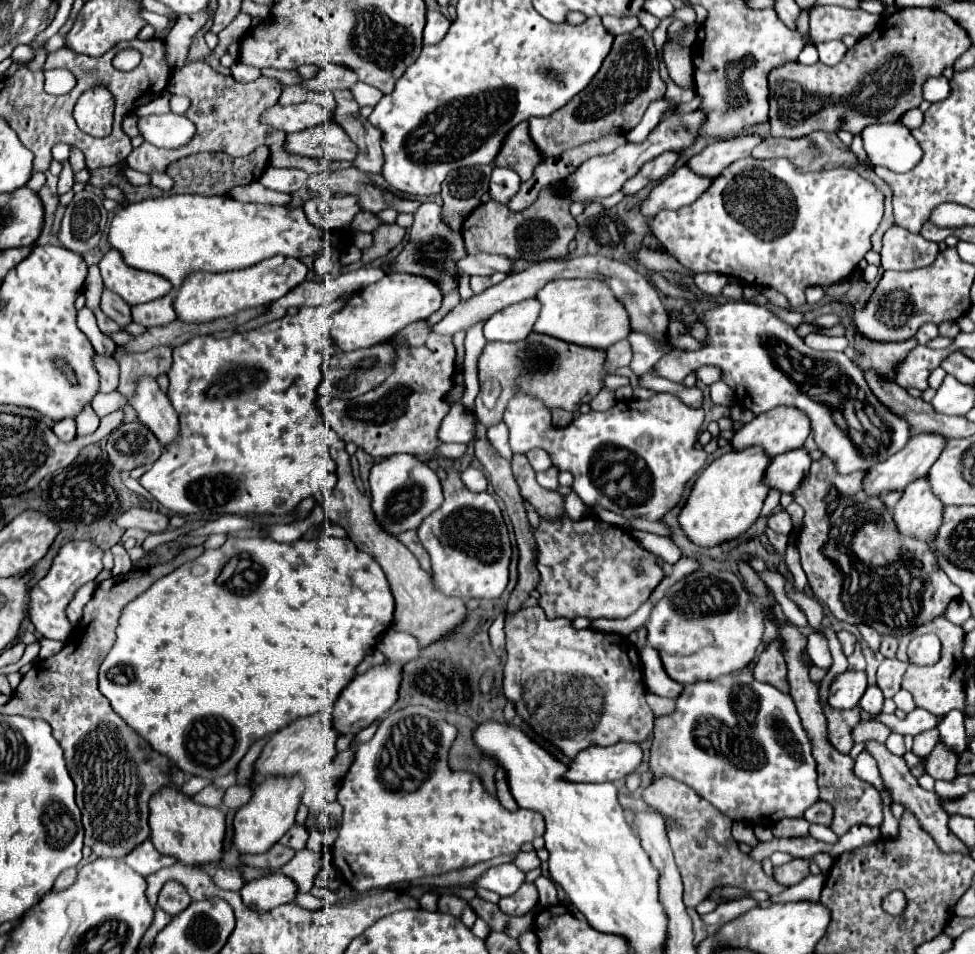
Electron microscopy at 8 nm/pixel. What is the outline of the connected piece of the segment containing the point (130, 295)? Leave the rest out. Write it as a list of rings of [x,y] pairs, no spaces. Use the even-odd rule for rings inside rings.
[[[113,248],[101,258],[99,268],[105,288],[119,294],[131,306],[161,298],[173,288],[169,280],[165,280],[159,274],[143,272],[127,266],[125,260],[121,260],[121,252]]]

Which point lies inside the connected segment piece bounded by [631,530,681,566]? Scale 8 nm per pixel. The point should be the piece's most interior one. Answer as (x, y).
(659, 545)

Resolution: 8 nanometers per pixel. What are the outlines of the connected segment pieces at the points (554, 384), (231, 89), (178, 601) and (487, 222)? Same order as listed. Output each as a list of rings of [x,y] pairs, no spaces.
[[[531,332],[525,340],[515,344],[487,344],[477,360],[481,390],[475,400],[475,414],[483,426],[491,428],[503,420],[503,410],[509,400],[523,392],[541,400],[551,412],[557,408],[575,412],[589,394],[595,396],[603,388],[603,362],[603,350],[569,344],[537,332]]]
[[[195,62],[195,64],[185,64],[175,76],[171,76],[167,90],[171,94],[185,94],[191,98],[191,106],[185,112],[185,116],[195,124],[197,132],[181,148],[165,150],[153,144],[141,144],[139,148],[133,148],[133,152],[127,156],[127,164],[137,172],[145,172],[145,174],[165,172],[165,166],[169,166],[173,160],[179,160],[183,156],[197,154],[197,152],[225,152],[233,158],[239,158],[239,156],[251,154],[259,146],[269,148],[271,152],[269,162],[275,168],[287,166],[287,168],[305,170],[307,174],[315,174],[319,170],[341,170],[351,166],[349,162],[323,162],[317,158],[289,154],[285,150],[285,140],[287,140],[285,132],[269,130],[269,128],[263,128],[263,124],[259,124],[259,114],[265,108],[273,106],[281,96],[282,85],[273,78],[261,76],[249,84],[241,84],[241,82],[235,82],[231,76],[223,76],[215,72],[207,62]]]
[[[231,536],[231,538],[227,538],[227,542],[225,542],[221,548],[205,550],[199,558],[181,564],[179,568],[175,568],[175,572],[171,572],[171,574],[163,576],[161,580],[157,580],[147,592],[143,592],[141,596],[137,596],[135,600],[131,600],[131,602],[121,610],[121,618],[119,618],[119,626],[117,626],[117,640],[115,640],[111,652],[107,654],[107,658],[103,660],[101,668],[99,668],[99,690],[103,692],[103,696],[109,698],[113,710],[115,710],[133,730],[137,730],[139,736],[143,736],[157,752],[169,756],[169,758],[175,762],[175,766],[181,768],[185,774],[195,774],[195,776],[205,776],[205,778],[217,778],[217,776],[223,776],[223,774],[231,772],[231,770],[239,764],[239,760],[245,756],[245,752],[249,750],[249,746],[251,746],[255,740],[263,738],[265,734],[271,734],[271,732],[281,730],[283,726],[287,726],[289,722],[293,722],[293,720],[297,720],[297,718],[303,718],[303,716],[309,716],[309,714],[317,714],[317,712],[321,712],[321,710],[329,710],[329,708],[333,706],[333,702],[337,700],[337,696],[341,694],[341,690],[357,676],[355,668],[359,666],[359,662],[361,662],[361,660],[365,658],[365,654],[377,644],[377,638],[389,628],[389,624],[391,624],[391,620],[393,620],[393,608],[395,608],[395,602],[393,602],[391,590],[389,590],[389,584],[387,584],[387,578],[385,578],[381,566],[379,566],[373,558],[369,558],[365,552],[357,550],[355,544],[353,544],[349,538],[345,538],[345,540],[341,540],[341,538],[303,540],[303,538],[301,538],[301,540],[295,540],[295,542],[283,544],[283,542],[275,542],[275,540],[271,540],[271,538],[233,538],[233,536]]]
[[[553,186],[541,190],[535,204],[521,212],[513,212],[497,202],[487,202],[475,208],[463,223],[462,236],[468,254],[505,254],[511,260],[523,258],[529,262],[559,260],[569,254],[569,242],[577,234],[577,222],[569,214],[569,204],[561,204],[553,196]]]

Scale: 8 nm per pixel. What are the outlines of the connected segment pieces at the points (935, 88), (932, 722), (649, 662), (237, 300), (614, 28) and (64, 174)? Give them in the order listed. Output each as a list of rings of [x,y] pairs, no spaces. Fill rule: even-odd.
[[[937,76],[937,78],[927,78],[923,84],[923,98],[927,102],[941,102],[949,96],[951,86],[947,82],[945,76]]]
[[[915,708],[913,712],[909,712],[905,720],[899,720],[895,714],[885,714],[885,712],[873,716],[871,720],[885,724],[899,734],[913,734],[913,736],[919,732],[937,728],[937,722],[939,722],[935,714],[931,714],[929,710],[923,710],[923,708]]]
[[[647,644],[647,648],[643,650],[641,656],[641,664],[643,664],[643,678],[649,690],[657,692],[659,696],[669,696],[669,698],[677,698],[681,694],[681,684],[675,682],[673,678],[669,678],[669,674],[665,672],[661,658],[657,654],[657,650],[653,646]]]
[[[273,256],[251,268],[231,272],[191,272],[175,290],[173,308],[183,322],[207,322],[221,316],[231,316],[243,308],[271,304],[285,296],[291,288],[305,280],[307,268],[301,260],[289,256]]]
[[[603,16],[603,26],[611,32],[611,34],[627,34],[635,28],[639,28],[639,20],[637,18],[613,18],[613,16]]]
[[[67,160],[61,162],[61,166],[63,166],[63,170],[59,174],[59,194],[65,194],[73,186],[73,170],[71,170],[71,164]]]

